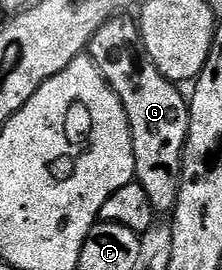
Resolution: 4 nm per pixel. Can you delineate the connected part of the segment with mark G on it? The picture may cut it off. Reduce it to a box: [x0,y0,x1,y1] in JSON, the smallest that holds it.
[88,16,190,216]

